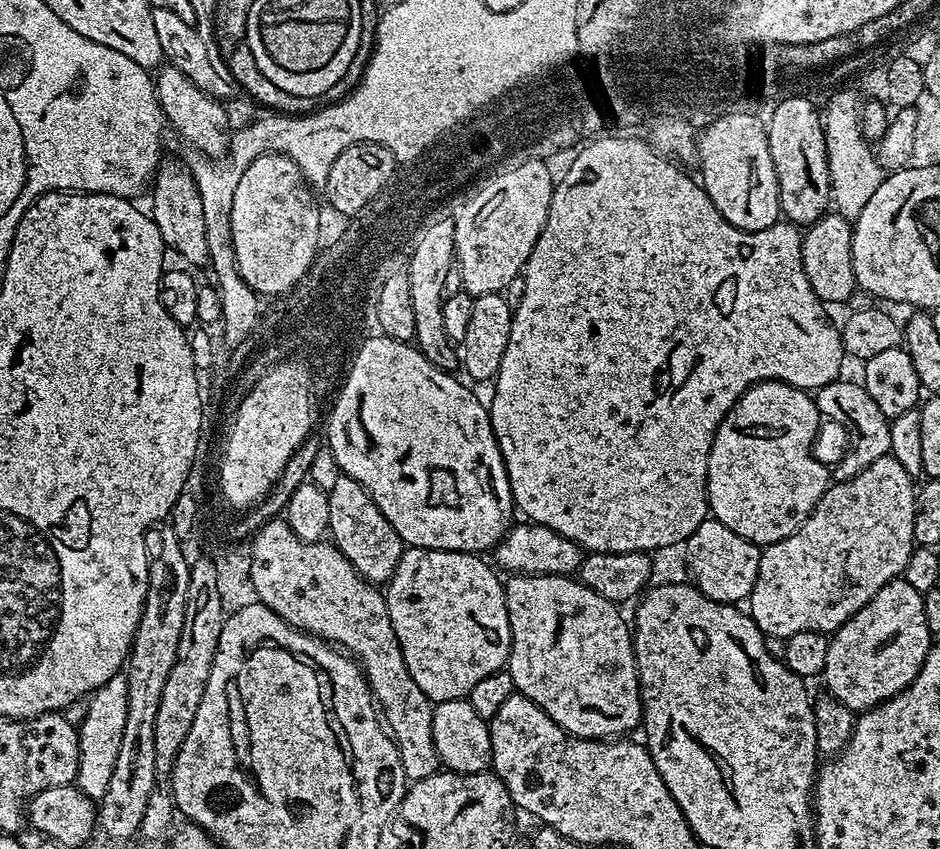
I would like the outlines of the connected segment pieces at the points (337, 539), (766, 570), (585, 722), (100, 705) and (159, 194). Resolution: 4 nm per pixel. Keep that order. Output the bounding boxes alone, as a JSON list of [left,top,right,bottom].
[[328,475,406,586],[746,454,916,638],[504,574,642,740],[76,675,127,800],[150,159,210,269]]

